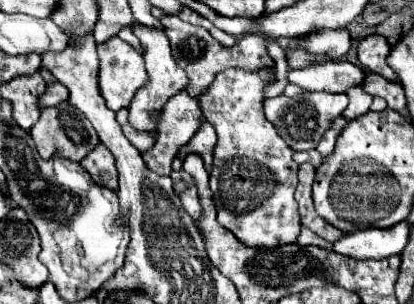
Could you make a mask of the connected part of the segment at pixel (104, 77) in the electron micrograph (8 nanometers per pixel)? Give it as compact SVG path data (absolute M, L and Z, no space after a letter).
M119 37L97 45L97 51L101 61L99 85L107 107L113 111L129 107L137 89L145 85L145 79L149 79L145 61Z

